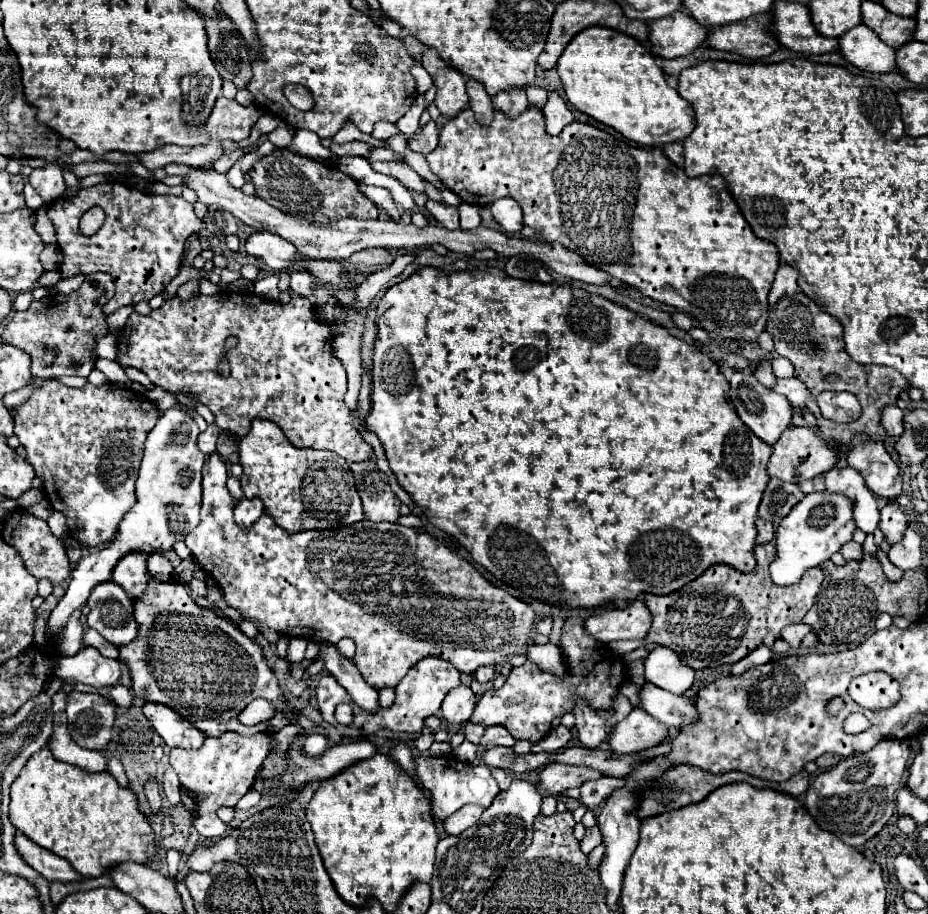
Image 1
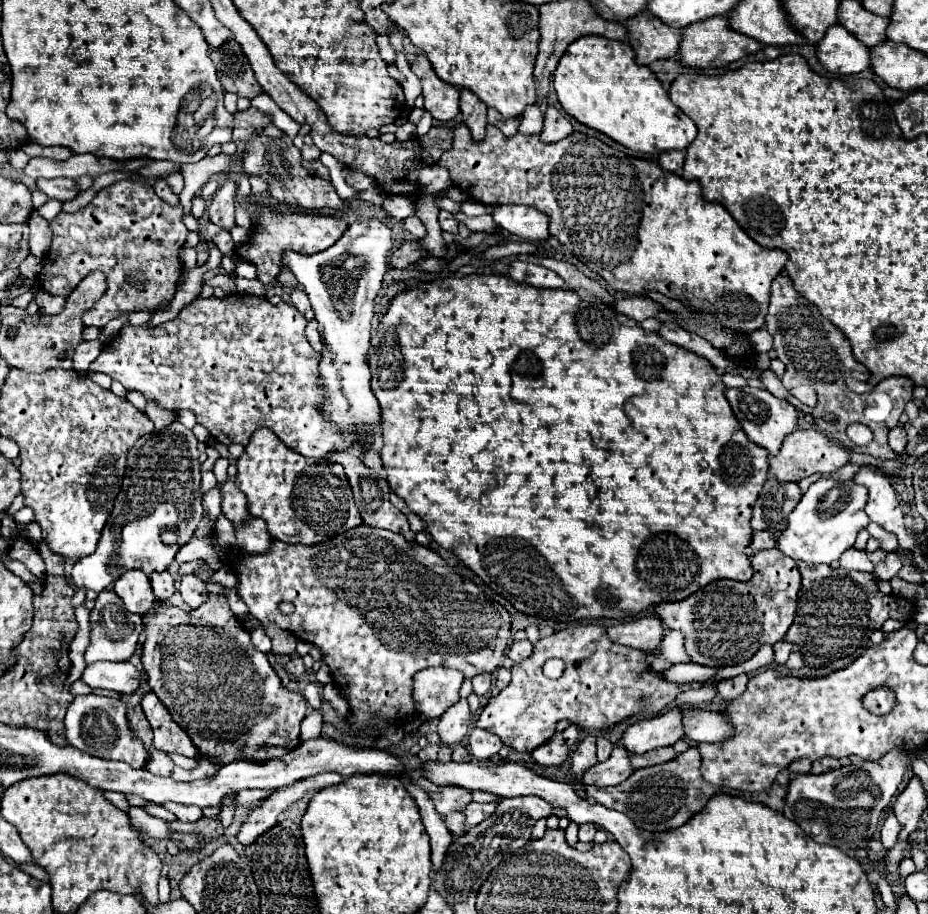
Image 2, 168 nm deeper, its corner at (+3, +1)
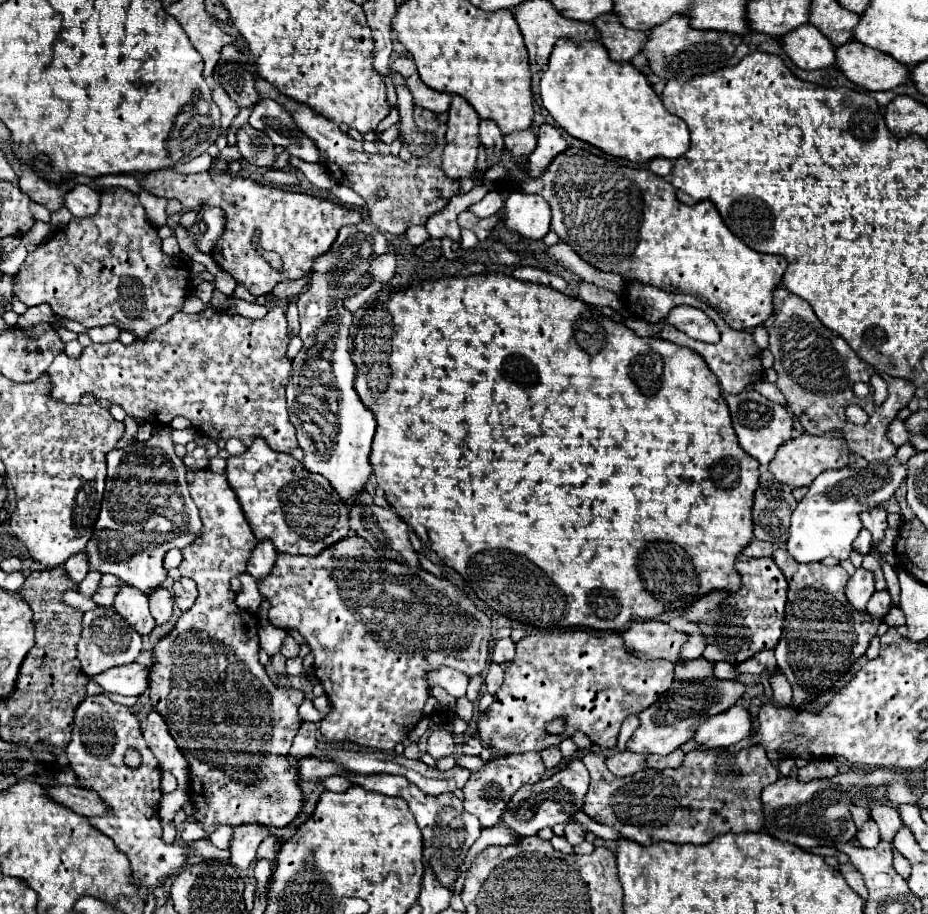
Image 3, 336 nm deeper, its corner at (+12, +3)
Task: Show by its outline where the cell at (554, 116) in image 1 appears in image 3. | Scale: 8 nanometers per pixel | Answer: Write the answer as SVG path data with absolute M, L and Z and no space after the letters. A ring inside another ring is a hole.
M544 123L538 131L538 145L536 145L534 153L528 157L528 161L530 161L528 175L532 175L532 177L542 175L548 169L548 163L552 163L552 159L556 155L560 155L560 151L566 151L566 149L568 149L568 145L566 145L564 137L560 135L560 129Z

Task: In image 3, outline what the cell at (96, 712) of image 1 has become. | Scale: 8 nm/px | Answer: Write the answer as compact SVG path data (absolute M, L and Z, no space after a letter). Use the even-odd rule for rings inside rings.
M106 695L88 697L76 709L72 741L66 753L70 769L78 779L78 787L98 793L98 797L108 807L106 817L112 821L104 821L104 817L88 817L88 823L92 823L96 831L112 837L116 849L128 857L132 869L132 883L154 891L168 877L176 875L178 869L186 865L190 849L180 841L162 841L162 825L158 817L162 799L162 771L152 751L148 751L148 745L144 743L140 731L140 723L130 711L130 707L114 703ZM128 749L138 749L142 753L140 769L130 769L124 765L124 753Z

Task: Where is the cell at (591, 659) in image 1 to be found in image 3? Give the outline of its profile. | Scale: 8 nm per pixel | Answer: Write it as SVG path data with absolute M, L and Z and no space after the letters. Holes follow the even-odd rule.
M540 631L516 643L516 657L506 667L506 681L494 695L494 703L478 717L480 741L500 753L528 753L560 745L564 739L582 731L590 741L602 749L616 747L620 725L630 713L640 713L650 707L674 681L670 661L642 661L628 653L620 633L608 631ZM558 715L566 717L566 731L562 735L548 735L546 723Z

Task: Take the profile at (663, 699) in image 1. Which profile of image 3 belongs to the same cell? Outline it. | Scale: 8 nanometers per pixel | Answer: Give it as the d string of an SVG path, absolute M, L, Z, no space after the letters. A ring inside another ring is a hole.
M740 705L730 707L728 711L710 717L696 731L694 741L706 745L704 749L724 749L736 745L740 739L746 739L752 733L752 713Z

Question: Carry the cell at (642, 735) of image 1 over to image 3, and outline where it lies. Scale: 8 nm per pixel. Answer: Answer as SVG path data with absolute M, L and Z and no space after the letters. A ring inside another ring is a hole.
M674 679L672 687L660 695L656 703L652 703L648 709L638 713L640 725L634 731L634 735L628 741L628 749L634 753L656 753L656 755L668 755L676 751L686 741L694 739L696 727L704 723L704 719L728 711L746 691L746 685L738 679L732 681L720 681L720 679L688 679L680 681Z

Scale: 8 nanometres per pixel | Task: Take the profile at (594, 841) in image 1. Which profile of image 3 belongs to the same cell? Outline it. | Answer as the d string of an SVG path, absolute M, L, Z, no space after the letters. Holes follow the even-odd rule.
M568 823L566 829L564 829L564 833L566 833L564 837L568 839L570 845L578 845L578 843L584 841L584 829L582 829L580 823Z

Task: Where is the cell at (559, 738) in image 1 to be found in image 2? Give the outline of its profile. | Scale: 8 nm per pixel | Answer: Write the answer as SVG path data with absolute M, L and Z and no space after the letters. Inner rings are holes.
M557 731L549 743L541 745L541 749L533 749L531 757L539 763L539 765L561 765L569 755L569 747L563 739L563 735Z

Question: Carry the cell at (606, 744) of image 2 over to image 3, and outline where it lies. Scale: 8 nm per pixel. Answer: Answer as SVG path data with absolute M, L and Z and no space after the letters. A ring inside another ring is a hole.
M746 747L736 753L736 775L722 777L716 765L718 755L718 751L696 749L686 755L684 765L678 769L648 769L636 775L616 777L608 771L600 755L588 753L582 759L590 771L590 789L586 793L584 813L640 845L654 845L660 841L676 845L704 845L724 833L762 831L764 813L760 791L780 777L778 769L766 761L764 747Z

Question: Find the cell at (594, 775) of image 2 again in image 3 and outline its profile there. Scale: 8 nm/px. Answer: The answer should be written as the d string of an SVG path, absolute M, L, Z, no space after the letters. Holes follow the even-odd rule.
M632 751L616 753L614 757L606 759L606 765L616 777L626 777L626 775L632 775L636 771L644 771L648 767L646 765L646 755L636 755Z

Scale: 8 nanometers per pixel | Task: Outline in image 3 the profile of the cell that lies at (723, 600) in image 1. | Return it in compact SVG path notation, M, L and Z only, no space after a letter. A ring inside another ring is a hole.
M770 557L736 561L734 566L742 566L742 589L738 589L734 595L710 593L700 601L692 603L684 613L684 617L700 623L708 641L704 657L712 663L728 661L736 665L748 661L752 655L764 649L774 649L776 643L780 641L788 593L788 583L782 571Z

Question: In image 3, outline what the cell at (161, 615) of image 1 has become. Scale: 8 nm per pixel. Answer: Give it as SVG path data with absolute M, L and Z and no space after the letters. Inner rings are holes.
M200 469L196 473L188 473L186 475L188 479L188 487L190 487L190 495L196 503L196 507L200 509L200 519L202 519L202 535L200 539L196 539L196 543L188 545L182 549L182 562L178 567L182 576L190 577L194 579L194 583L198 585L198 597L196 597L196 603L184 611L176 623L176 627L172 629L170 635L166 635L164 639L160 639L154 647L154 665L152 665L152 675L150 675L150 701L154 705L154 709L164 717L168 729L170 729L170 735L174 737L174 741L178 743L178 749L184 753L184 757L188 759L188 765L190 765L190 803L194 805L196 813L194 813L194 819L202 825L246 825L246 823L256 823L256 825L266 825L266 827L288 827L302 811L304 807L304 795L302 795L302 789L300 789L300 783L298 783L298 767L288 767L288 751L292 747L292 741L302 725L302 719L298 715L298 707L300 703L304 701L304 693L298 691L298 689L282 689L282 687L276 687L270 677L266 675L264 667L260 665L258 661L258 651L260 651L260 641L258 641L258 615L256 613L250 613L250 611L244 611L236 605L236 595L228 589L230 587L230 579L232 577L238 577L240 573L246 573L246 565L248 565L248 559L250 559L250 553L252 553L252 547L256 547L256 537L254 533L250 531L250 525L246 523L246 517L244 517L244 511L238 503L238 497L236 493L232 491L232 487L228 485L226 481L226 475L218 475L210 469Z

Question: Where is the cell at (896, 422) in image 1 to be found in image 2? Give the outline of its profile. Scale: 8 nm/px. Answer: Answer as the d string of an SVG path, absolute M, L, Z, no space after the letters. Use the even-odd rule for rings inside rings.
M893 427L889 431L889 447L895 451L895 453L903 453L905 451L905 443L907 443L907 433L903 427Z

